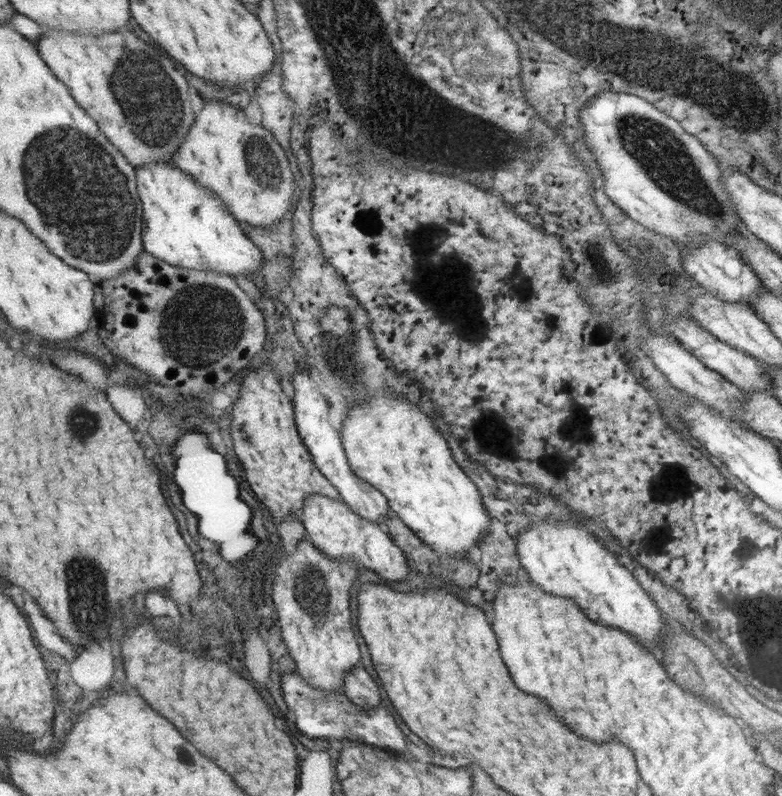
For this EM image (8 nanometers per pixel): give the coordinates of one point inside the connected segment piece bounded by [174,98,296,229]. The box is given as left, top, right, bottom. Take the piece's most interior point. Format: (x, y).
(244, 163)

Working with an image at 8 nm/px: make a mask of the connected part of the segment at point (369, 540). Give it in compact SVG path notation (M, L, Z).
M316 493L306 501L305 514L301 520L312 542L336 561L350 559L353 565L364 566L386 580L404 580L408 576L410 568L404 558L405 551L393 541L383 525L361 518L345 499Z

